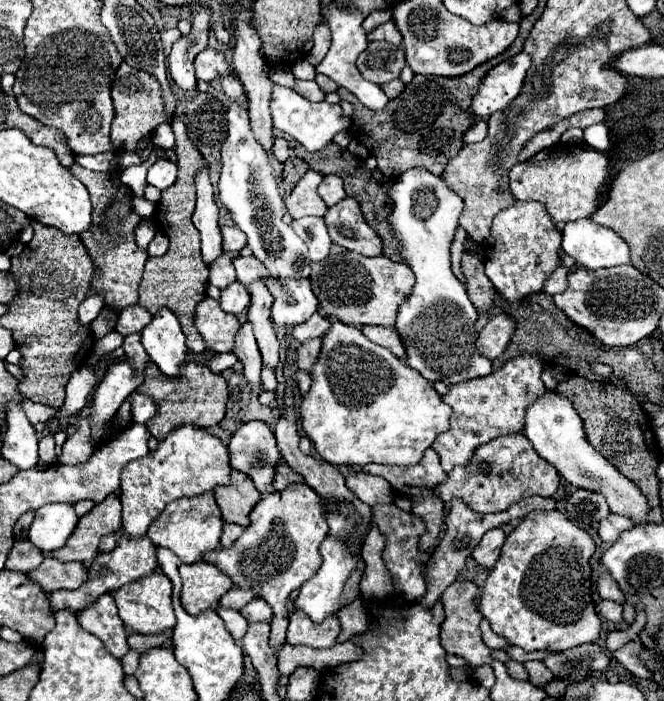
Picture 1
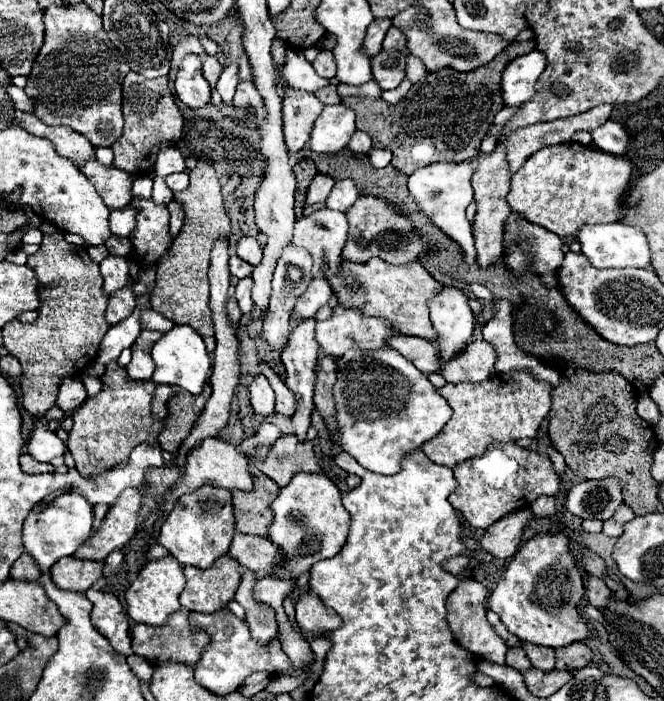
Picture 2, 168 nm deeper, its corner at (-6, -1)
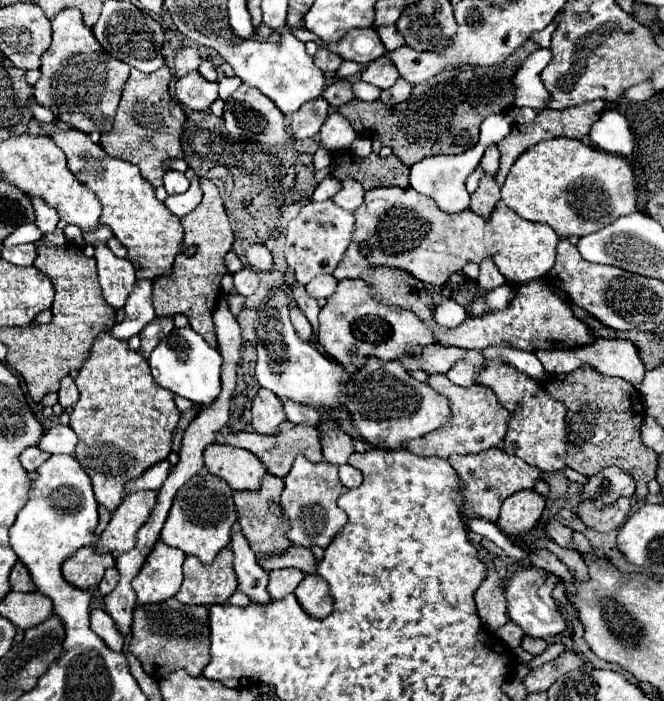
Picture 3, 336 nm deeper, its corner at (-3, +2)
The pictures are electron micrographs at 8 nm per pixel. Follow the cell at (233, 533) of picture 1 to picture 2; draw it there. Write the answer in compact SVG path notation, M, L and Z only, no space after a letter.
M235 534L233 542L229 546L229 556L235 558L241 566L255 570L257 574L267 574L279 564L279 548L275 548L273 542L267 542L267 538L259 536L247 536L247 534Z

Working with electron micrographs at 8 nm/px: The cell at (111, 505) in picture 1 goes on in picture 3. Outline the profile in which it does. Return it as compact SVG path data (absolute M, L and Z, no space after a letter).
M138 491L130 493L124 503L112 513L112 521L108 523L106 531L100 535L96 549L100 553L108 551L130 551L136 545L138 529L148 521L150 511L154 509L158 499L158 491Z

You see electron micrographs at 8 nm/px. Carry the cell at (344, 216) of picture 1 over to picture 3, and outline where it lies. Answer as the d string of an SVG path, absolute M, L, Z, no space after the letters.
M380 187L368 191L364 203L354 211L354 217L356 229L352 243L334 271L338 281L358 279L372 267L392 267L408 271L428 285L442 287L448 277L462 271L464 265L480 263L490 257L506 281L526 283L544 277L550 271L560 241L554 229L518 217L502 201L496 203L488 219L470 209L444 213L430 197L420 195L412 187Z

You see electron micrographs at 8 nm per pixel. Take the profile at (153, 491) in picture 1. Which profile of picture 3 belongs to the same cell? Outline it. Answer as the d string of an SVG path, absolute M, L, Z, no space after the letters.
M212 443L206 447L204 465L210 473L222 477L234 491L260 489L266 473L264 465L254 453L224 443Z

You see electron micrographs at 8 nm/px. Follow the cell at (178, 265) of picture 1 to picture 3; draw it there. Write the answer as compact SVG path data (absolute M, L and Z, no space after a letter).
M202 177L200 179L200 189L204 193L202 203L188 215L182 217L182 227L184 227L184 241L182 247L196 247L194 255L178 253L174 261L172 275L160 277L154 281L154 291L152 291L152 301L158 317L166 315L176 315L182 313L190 319L190 327L196 329L210 347L218 347L216 333L214 333L214 321L212 321L212 311L222 295L220 279L228 273L224 265L224 255L232 249L234 243L234 233L230 229L230 221L224 209L224 201L220 201L220 193L216 185Z

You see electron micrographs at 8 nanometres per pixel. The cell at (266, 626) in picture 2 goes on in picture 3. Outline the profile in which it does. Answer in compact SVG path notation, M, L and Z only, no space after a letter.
M240 531L232 533L230 547L234 551L234 571L238 575L238 591L246 593L256 603L268 603L266 591L268 573L258 565L256 553L248 547L248 541Z

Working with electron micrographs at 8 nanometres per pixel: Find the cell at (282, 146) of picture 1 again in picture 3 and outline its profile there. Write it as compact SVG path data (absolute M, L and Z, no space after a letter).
M318 97L304 103L294 115L290 115L290 131L294 139L308 139L320 131L326 117L330 115L332 107L326 99Z

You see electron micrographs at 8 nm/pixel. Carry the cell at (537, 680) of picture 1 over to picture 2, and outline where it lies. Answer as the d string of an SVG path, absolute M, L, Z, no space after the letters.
M523 644L523 650L535 668L541 668L541 670L555 668L555 654L551 648L539 648L539 646L531 646L531 644Z

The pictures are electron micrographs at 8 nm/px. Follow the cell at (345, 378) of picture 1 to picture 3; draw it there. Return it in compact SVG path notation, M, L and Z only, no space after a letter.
M370 357L368 363L352 375L348 411L362 439L386 449L398 449L404 441L436 431L452 419L448 397L436 393L428 383L420 383L410 377L400 361L382 363L374 357Z

